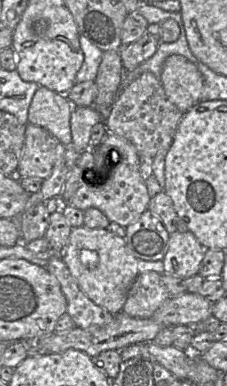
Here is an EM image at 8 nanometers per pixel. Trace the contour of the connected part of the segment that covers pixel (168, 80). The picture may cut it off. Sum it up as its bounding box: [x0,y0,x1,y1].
[159,55,203,114]

